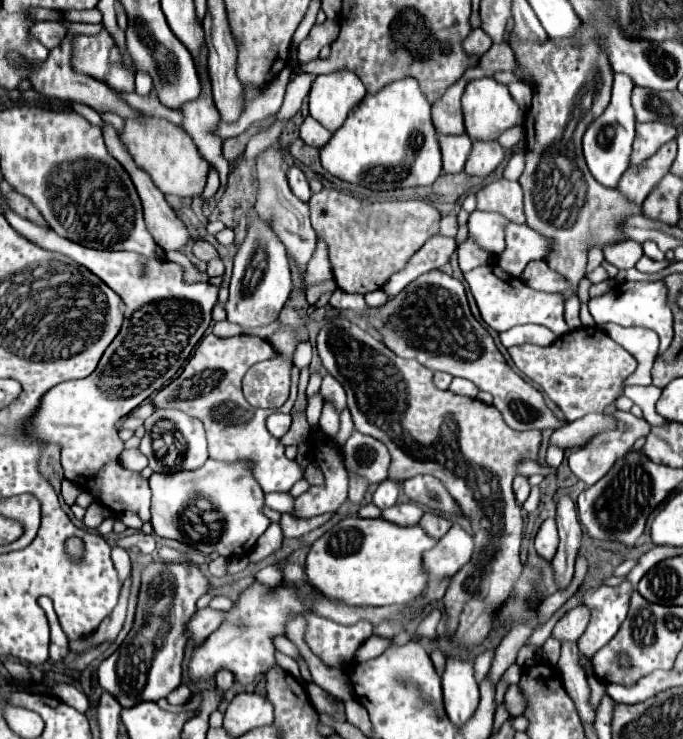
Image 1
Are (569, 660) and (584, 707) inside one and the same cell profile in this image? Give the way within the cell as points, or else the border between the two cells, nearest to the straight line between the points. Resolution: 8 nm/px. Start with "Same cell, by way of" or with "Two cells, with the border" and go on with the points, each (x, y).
Same cell, by way of (578, 685)

